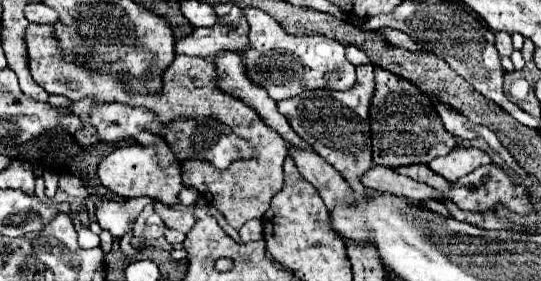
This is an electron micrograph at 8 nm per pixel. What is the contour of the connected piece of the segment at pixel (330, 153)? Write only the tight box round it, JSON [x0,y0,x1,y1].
[277,65,375,199]

